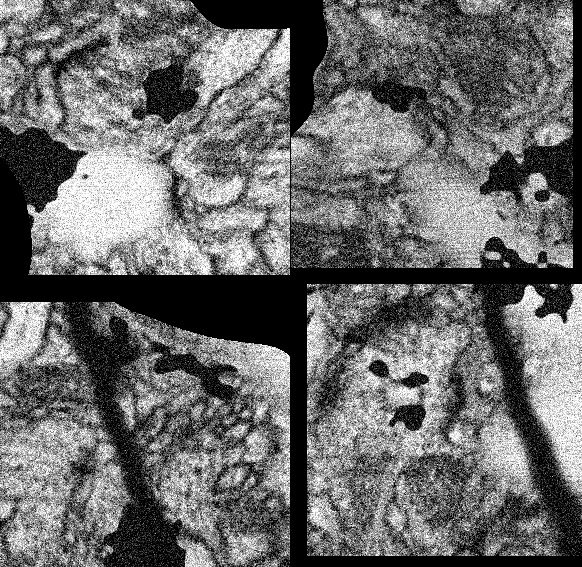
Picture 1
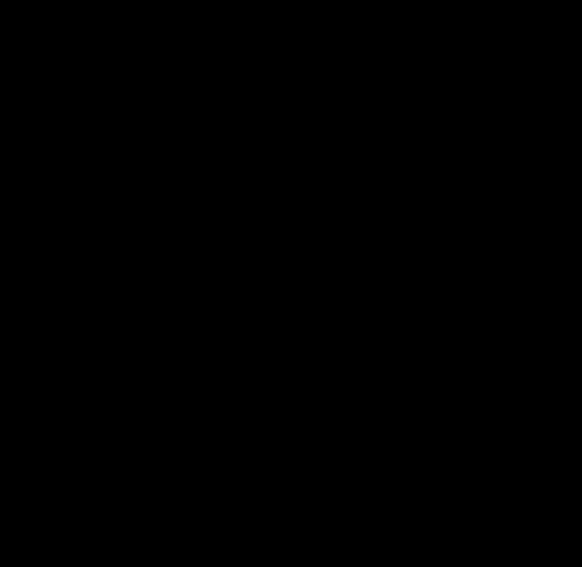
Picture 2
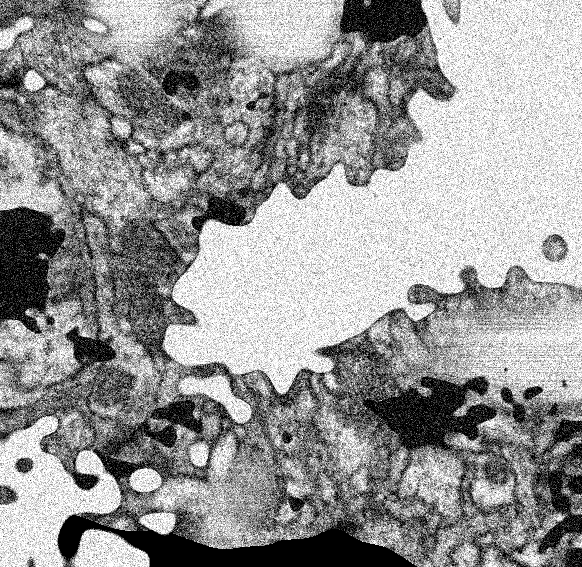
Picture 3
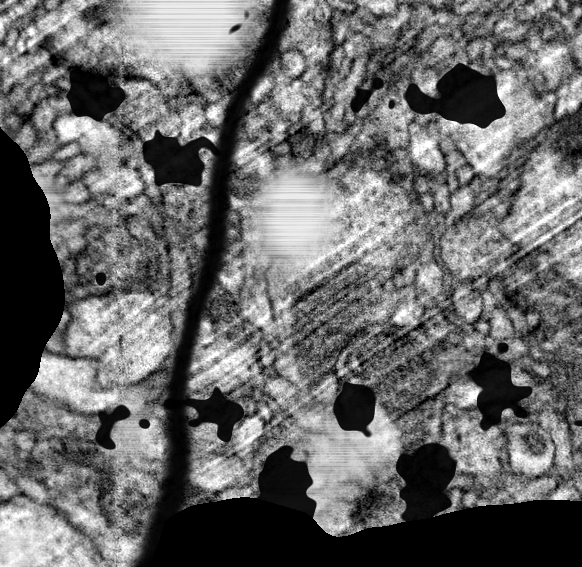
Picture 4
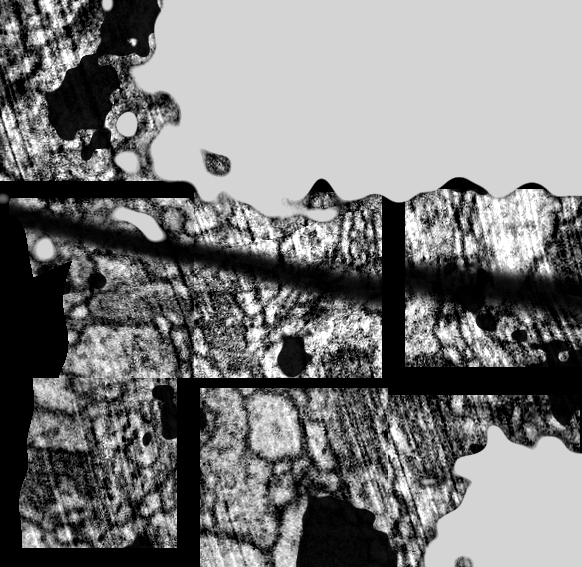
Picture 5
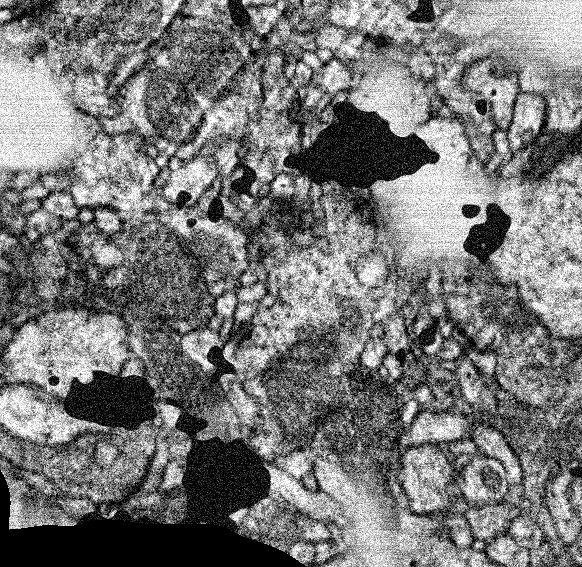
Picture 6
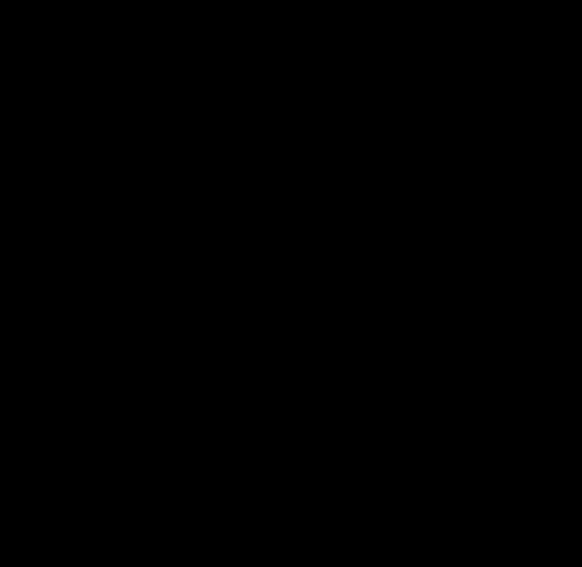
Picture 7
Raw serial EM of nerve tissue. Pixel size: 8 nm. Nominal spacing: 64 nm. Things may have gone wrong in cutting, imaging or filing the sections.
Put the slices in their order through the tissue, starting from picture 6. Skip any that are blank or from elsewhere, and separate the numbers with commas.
6, 4, 3, 5, 1

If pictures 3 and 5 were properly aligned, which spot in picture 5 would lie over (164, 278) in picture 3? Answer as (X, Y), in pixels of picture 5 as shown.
(252, 296)

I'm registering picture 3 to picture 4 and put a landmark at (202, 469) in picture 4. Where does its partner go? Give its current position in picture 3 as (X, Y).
(187, 494)

